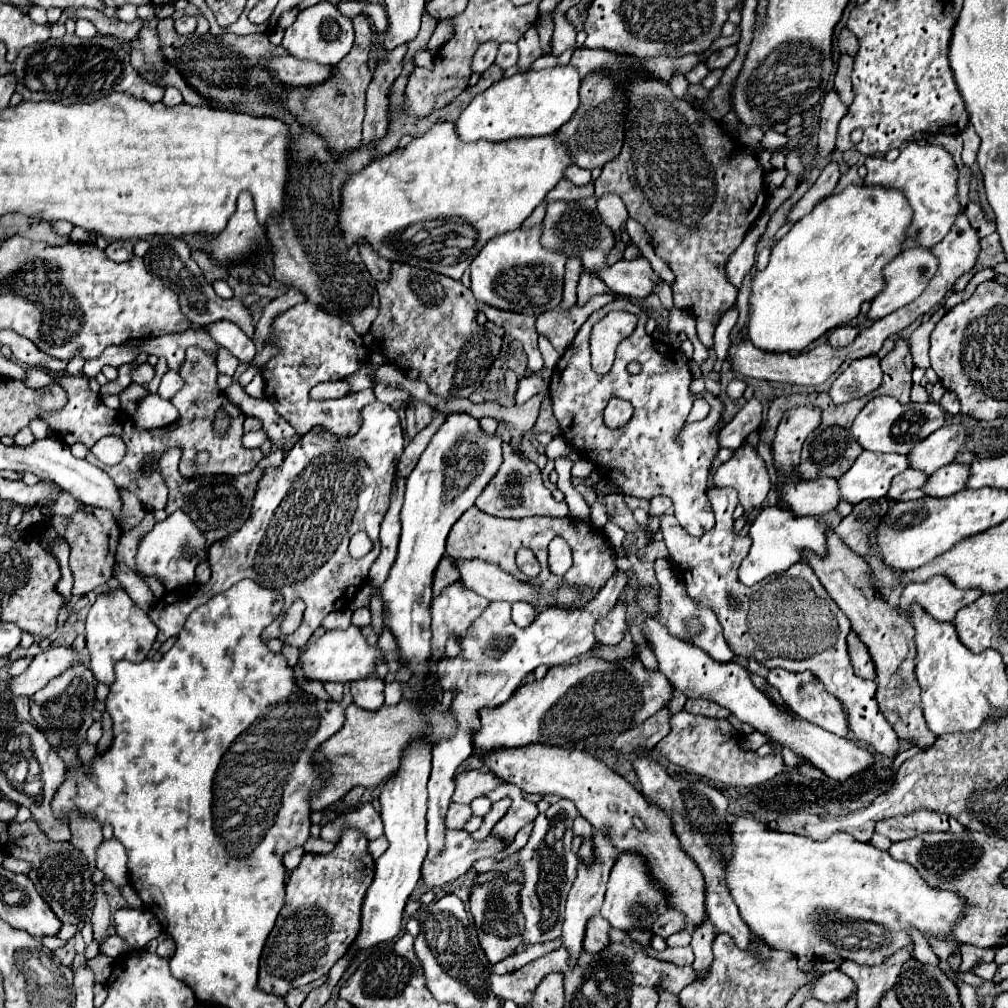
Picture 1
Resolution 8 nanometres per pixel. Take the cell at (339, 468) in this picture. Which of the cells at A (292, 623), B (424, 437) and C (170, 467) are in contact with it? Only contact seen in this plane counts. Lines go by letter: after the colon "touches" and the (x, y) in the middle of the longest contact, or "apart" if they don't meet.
A: touches (286, 611)
B: touches (399, 458)
C: touches (246, 517)

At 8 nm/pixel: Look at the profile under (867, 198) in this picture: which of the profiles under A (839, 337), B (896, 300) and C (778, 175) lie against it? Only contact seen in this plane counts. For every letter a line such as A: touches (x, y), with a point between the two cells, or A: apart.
A: touches (838, 326)
B: touches (884, 276)
C: apart

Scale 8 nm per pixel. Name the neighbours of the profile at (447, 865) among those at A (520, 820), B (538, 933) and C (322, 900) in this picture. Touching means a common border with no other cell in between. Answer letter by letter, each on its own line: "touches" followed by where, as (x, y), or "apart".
A: touches (500, 837)
B: touches (478, 860)
C: apart

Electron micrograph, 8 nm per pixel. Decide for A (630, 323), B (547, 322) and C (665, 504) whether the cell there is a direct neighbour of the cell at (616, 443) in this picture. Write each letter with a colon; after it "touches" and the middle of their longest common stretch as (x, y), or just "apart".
A: touches (617, 346)
B: touches (584, 322)
C: touches (666, 496)

